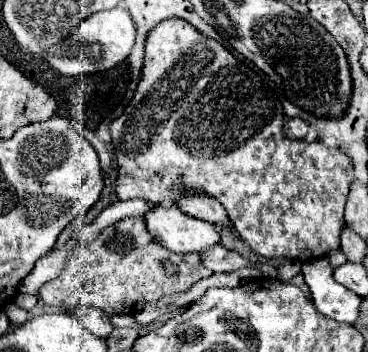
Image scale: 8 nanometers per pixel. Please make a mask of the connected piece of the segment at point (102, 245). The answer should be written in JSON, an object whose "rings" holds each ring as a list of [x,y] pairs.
{"rings":[[[126,217],[102,229],[94,241],[70,251],[62,273],[44,283],[38,289],[38,297],[46,305],[60,309],[80,305],[98,307],[110,315],[134,315],[146,303],[156,303],[170,293],[188,291],[194,283],[210,275],[212,271],[202,265],[200,253],[172,253],[150,237],[142,217]]]}

